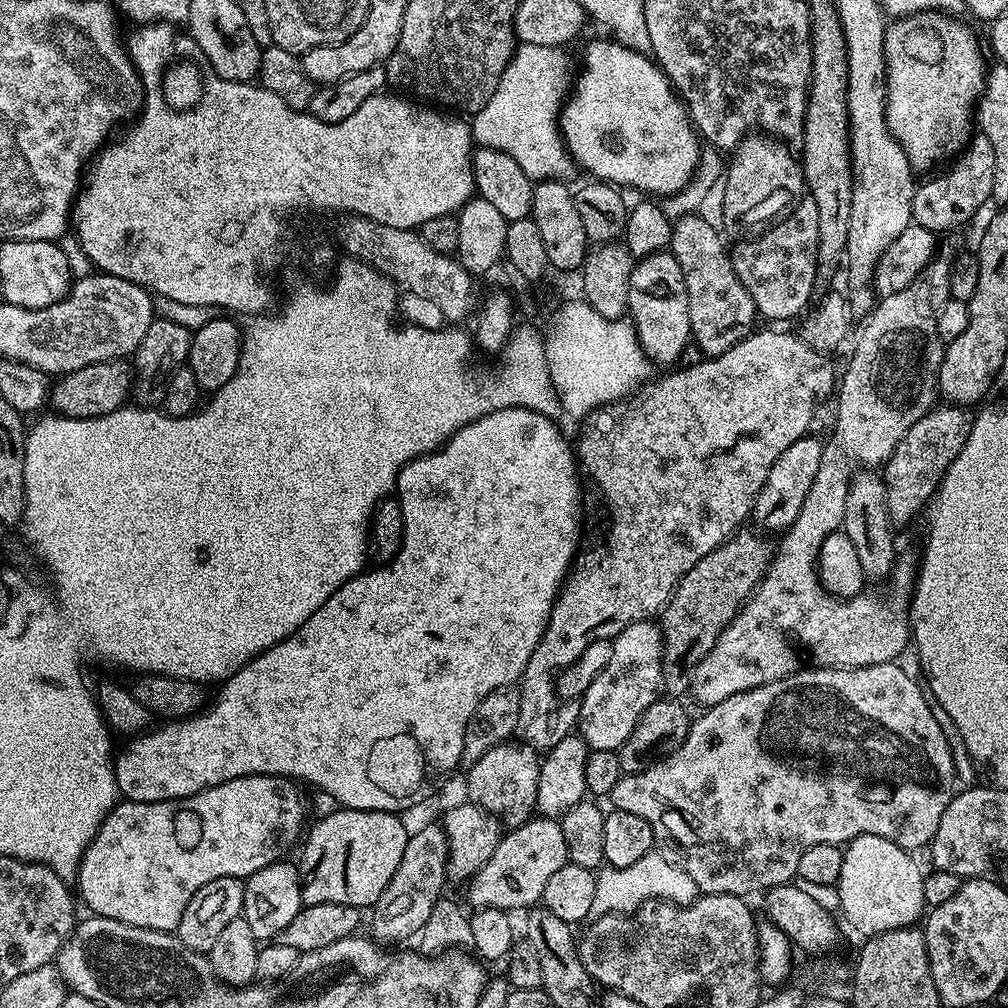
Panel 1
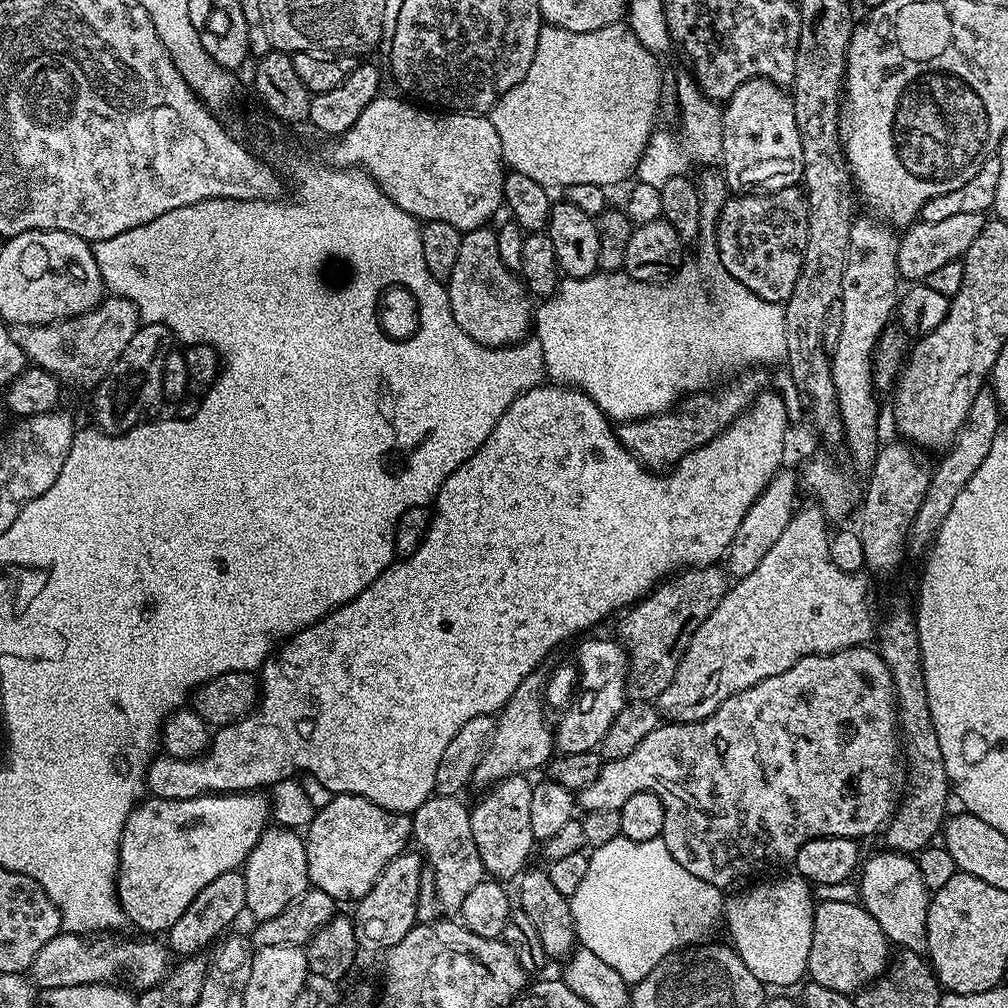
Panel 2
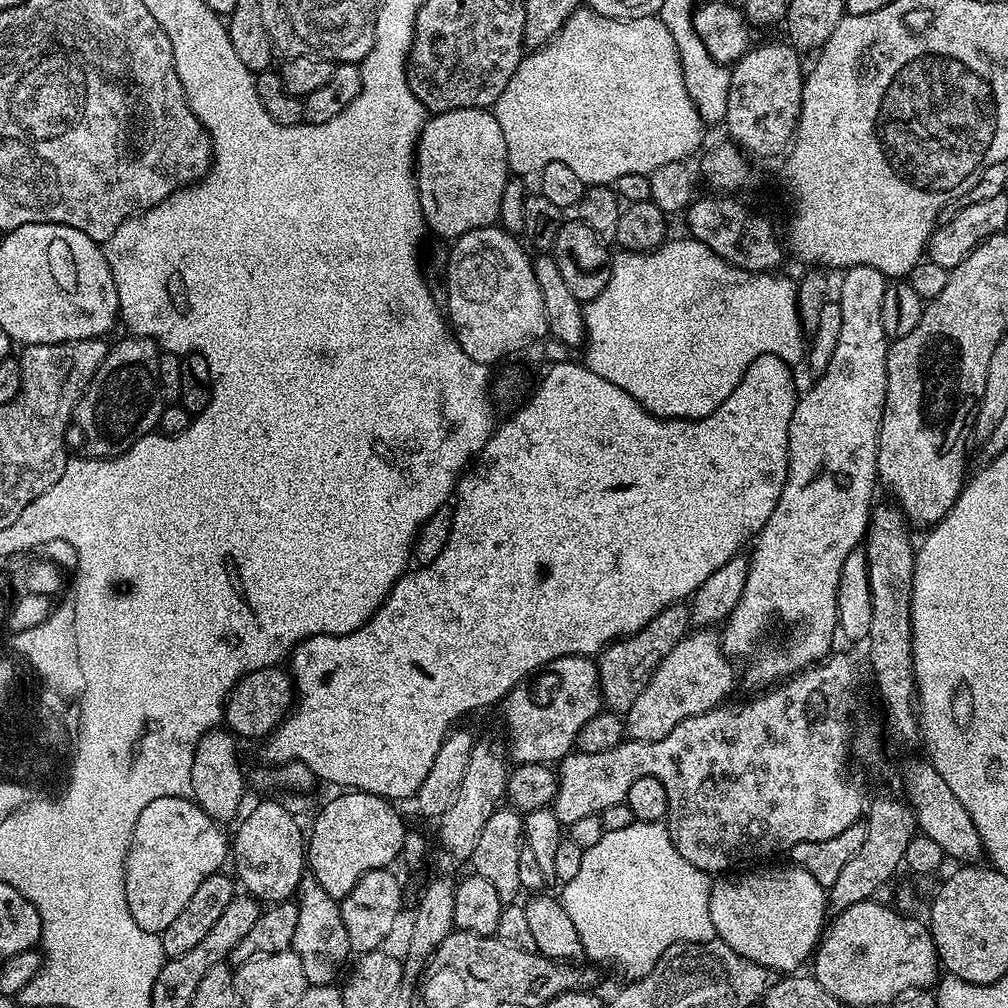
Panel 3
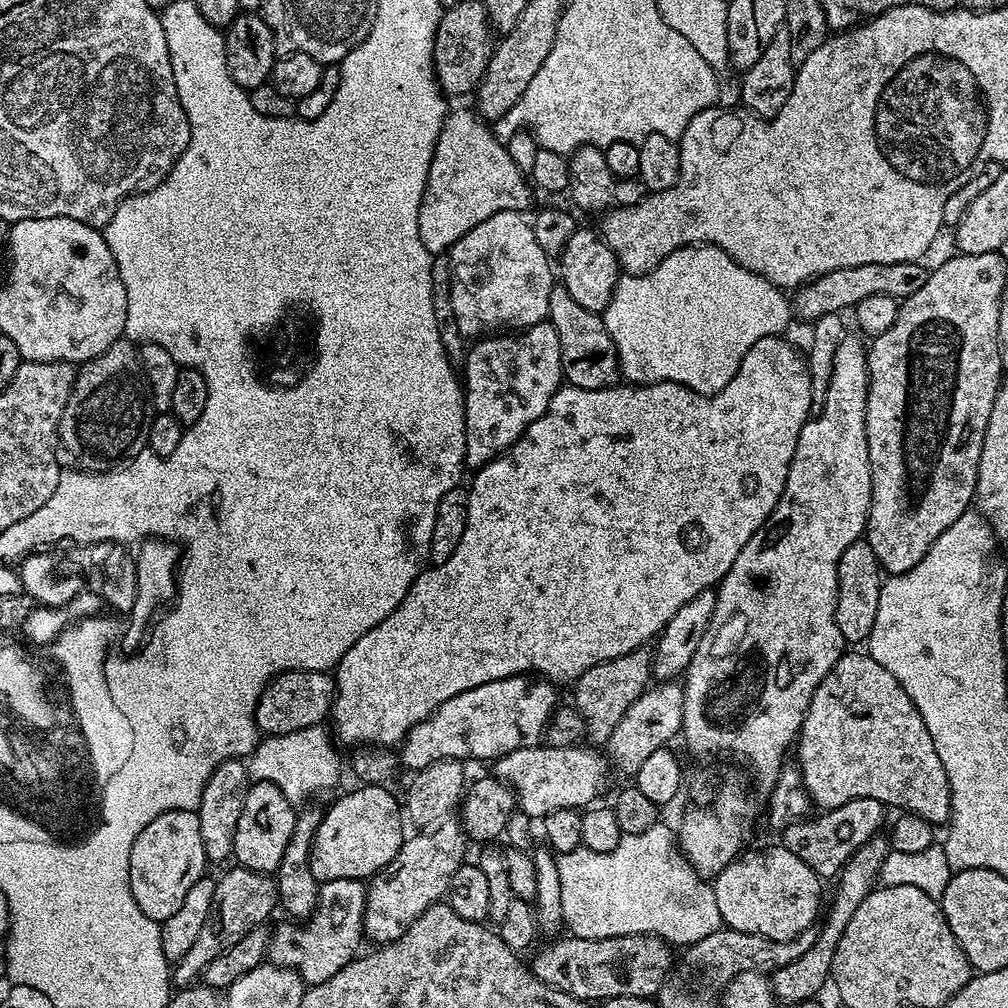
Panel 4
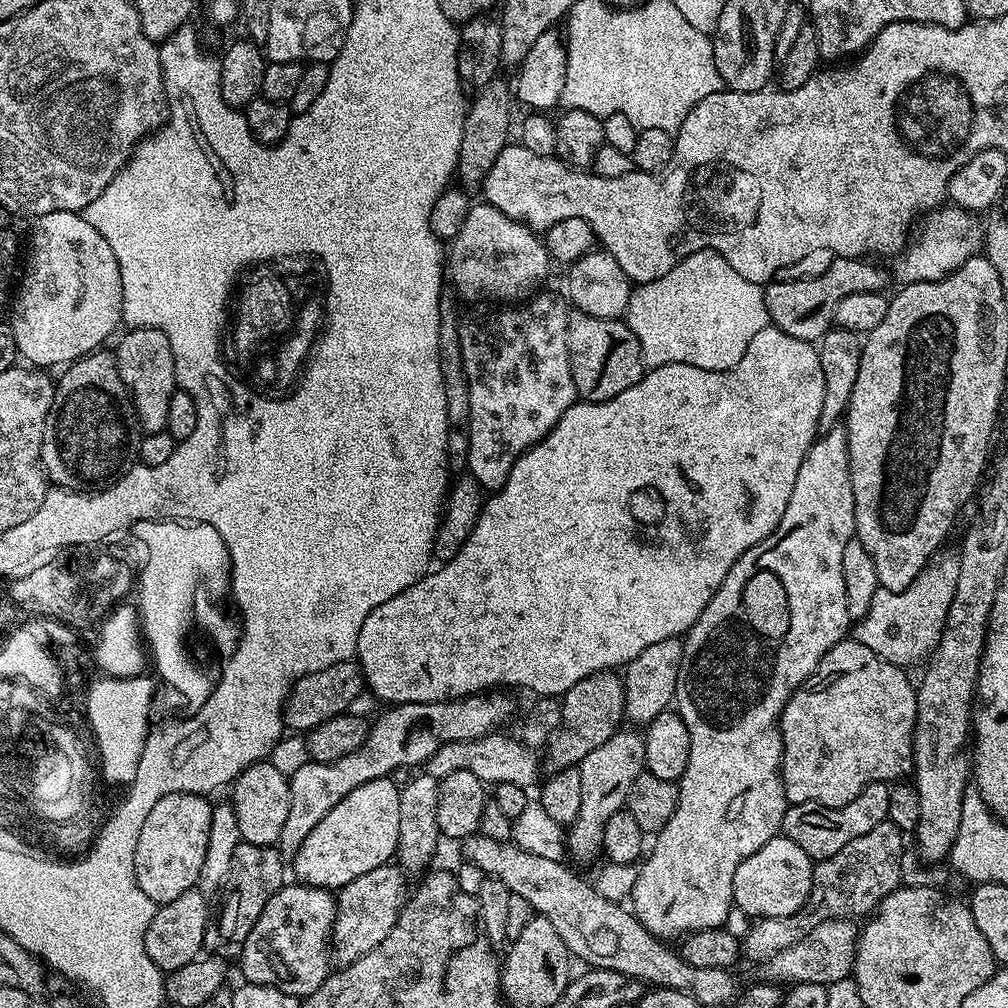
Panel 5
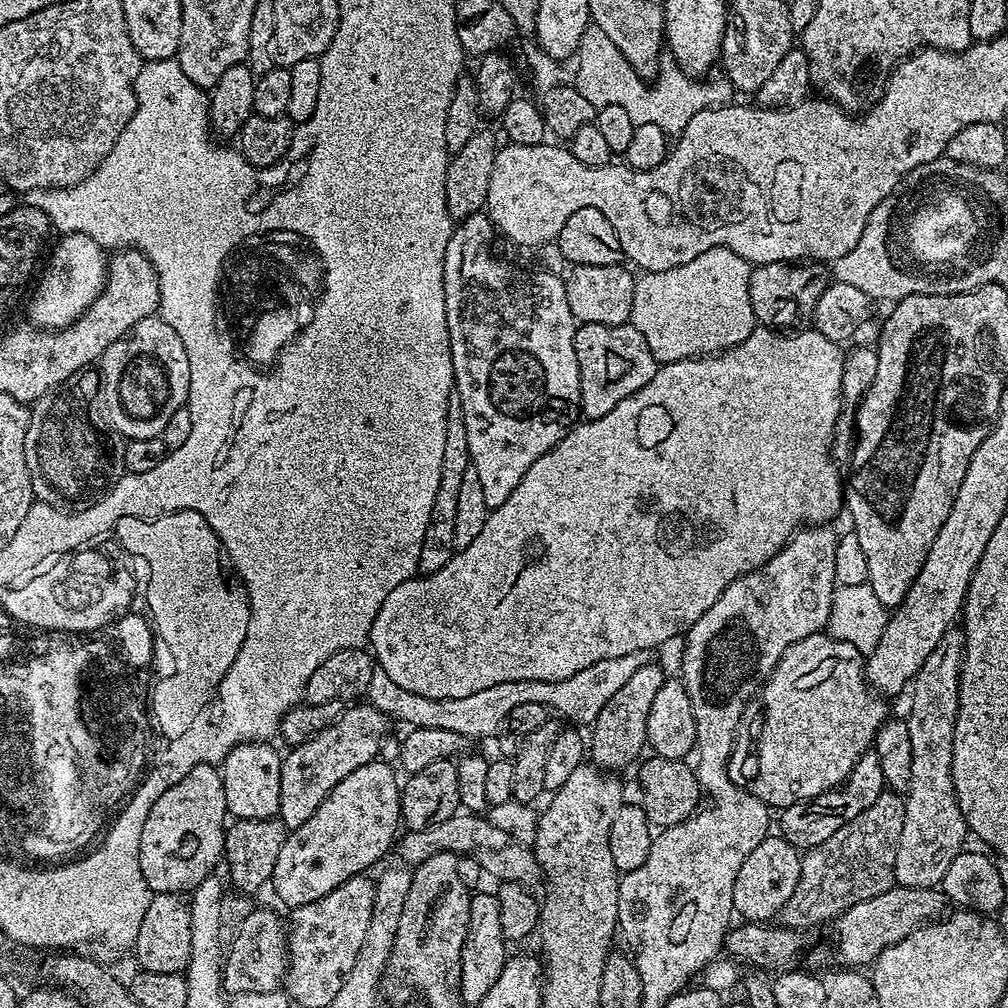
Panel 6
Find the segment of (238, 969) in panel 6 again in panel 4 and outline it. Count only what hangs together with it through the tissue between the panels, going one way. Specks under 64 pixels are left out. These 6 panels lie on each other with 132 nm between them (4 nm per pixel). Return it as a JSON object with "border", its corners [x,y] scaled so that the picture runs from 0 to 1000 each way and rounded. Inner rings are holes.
{"border":[[[335,871],[317,877],[317,890],[313,903],[301,915],[285,915],[269,922],[265,951],[271,956],[287,960],[309,978],[331,970],[339,958],[353,951],[358,943],[361,928],[361,904],[365,882],[361,873]],[[357,940],[357,941],[356,941]]]}

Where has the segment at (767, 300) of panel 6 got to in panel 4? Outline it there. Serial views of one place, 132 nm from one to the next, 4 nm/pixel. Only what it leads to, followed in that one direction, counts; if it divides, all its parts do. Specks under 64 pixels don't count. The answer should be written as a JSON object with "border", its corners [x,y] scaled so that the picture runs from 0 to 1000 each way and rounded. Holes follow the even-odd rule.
{"border":[[[912,258],[907,260],[887,260],[886,262],[864,262],[863,264],[847,264],[821,270],[817,274],[809,275],[797,284],[789,287],[784,301],[789,316],[809,319],[819,312],[836,311],[837,306],[848,307],[855,296],[863,296],[866,292],[879,292],[888,298],[903,296],[919,281],[922,267]]]}

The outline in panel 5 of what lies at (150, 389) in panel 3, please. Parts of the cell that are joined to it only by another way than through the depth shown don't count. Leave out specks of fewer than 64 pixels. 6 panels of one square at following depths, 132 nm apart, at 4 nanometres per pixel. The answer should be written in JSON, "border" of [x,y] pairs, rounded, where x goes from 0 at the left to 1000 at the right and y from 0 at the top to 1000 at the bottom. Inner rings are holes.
{"border":[[[96,347],[88,349],[87,352],[79,354],[77,357],[72,357],[70,361],[63,366],[63,369],[55,378],[56,390],[54,391],[54,399],[50,411],[46,415],[46,423],[42,431],[42,446],[40,453],[44,459],[44,468],[49,474],[49,477],[57,484],[67,484],[70,488],[99,488],[102,484],[108,484],[114,480],[124,467],[133,460],[133,450],[139,447],[139,438],[141,436],[141,426],[138,417],[135,415],[135,404],[131,401],[131,393],[127,389],[127,384],[121,379],[121,371],[117,367],[117,359],[114,352],[110,348]]]}

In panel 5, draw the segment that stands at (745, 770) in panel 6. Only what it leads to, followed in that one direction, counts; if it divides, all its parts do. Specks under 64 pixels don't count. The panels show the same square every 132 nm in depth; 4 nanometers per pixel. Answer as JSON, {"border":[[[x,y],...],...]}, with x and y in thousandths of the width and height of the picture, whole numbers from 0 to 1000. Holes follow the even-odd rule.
{"border":[[[848,633],[832,635],[827,642],[815,653],[815,657],[810,662],[809,667],[787,687],[786,691],[780,696],[772,715],[776,740],[778,741],[778,752],[774,759],[774,768],[778,771],[778,787],[783,798],[814,798],[820,802],[834,802],[839,800],[850,790],[860,778],[871,778],[874,776],[889,776],[906,765],[905,760],[905,729],[909,719],[909,683],[901,676],[902,668],[892,663],[889,659],[879,657],[867,645],[855,641]]]}

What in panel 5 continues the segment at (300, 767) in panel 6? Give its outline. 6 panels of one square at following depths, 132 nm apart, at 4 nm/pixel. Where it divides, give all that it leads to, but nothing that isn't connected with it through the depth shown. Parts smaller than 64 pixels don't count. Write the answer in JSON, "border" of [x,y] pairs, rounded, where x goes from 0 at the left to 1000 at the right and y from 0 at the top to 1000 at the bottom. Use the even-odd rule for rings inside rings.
{"border":[[[488,685],[483,688],[473,688],[471,690],[457,690],[454,694],[442,694],[431,696],[411,696],[410,698],[395,698],[382,701],[368,715],[365,723],[365,731],[349,747],[327,756],[305,756],[288,770],[286,779],[288,780],[288,808],[284,812],[284,819],[280,819],[277,842],[278,848],[283,854],[290,854],[296,847],[300,835],[304,835],[304,827],[347,788],[347,784],[355,784],[363,776],[371,776],[380,770],[388,771],[389,766],[396,762],[413,762],[424,759],[425,753],[430,750],[442,735],[458,736],[459,734],[476,734],[480,730],[486,730],[497,725],[496,722],[508,710],[508,694],[504,690],[499,690],[499,686]]]}

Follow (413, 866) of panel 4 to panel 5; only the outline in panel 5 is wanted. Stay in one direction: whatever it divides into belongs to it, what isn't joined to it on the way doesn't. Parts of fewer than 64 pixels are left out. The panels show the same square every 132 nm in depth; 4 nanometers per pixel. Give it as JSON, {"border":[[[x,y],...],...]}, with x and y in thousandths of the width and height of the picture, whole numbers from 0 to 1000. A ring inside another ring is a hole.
{"border":[[[386,855],[351,871],[341,881],[332,886],[333,910],[329,916],[327,944],[334,957],[340,958],[367,946],[396,911],[407,888],[406,870],[392,856]]]}

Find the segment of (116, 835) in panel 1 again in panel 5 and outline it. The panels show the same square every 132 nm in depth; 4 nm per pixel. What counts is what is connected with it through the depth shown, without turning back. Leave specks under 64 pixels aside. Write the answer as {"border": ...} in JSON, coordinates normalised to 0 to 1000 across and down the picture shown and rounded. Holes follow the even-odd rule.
{"border":[[[188,786],[165,788],[165,792],[153,796],[149,808],[145,808],[145,815],[141,815],[135,844],[135,877],[156,899],[173,895],[177,887],[185,887],[185,883],[197,878],[211,804],[206,796],[206,790]]]}

